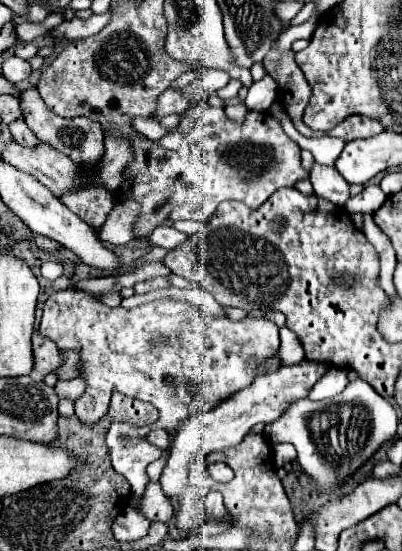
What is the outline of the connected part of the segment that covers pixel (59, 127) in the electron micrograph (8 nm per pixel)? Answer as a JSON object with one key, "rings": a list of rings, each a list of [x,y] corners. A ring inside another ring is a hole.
{"rings":[[[29,86],[27,90],[21,92],[19,96],[20,107],[25,118],[25,124],[35,134],[41,142],[47,142],[51,146],[55,146],[57,150],[61,150],[63,154],[67,154],[73,162],[77,162],[83,168],[91,168],[99,162],[101,154],[103,154],[103,130],[99,126],[99,122],[91,120],[91,118],[59,118],[57,114],[53,114],[43,98],[41,98],[35,86]]]}

